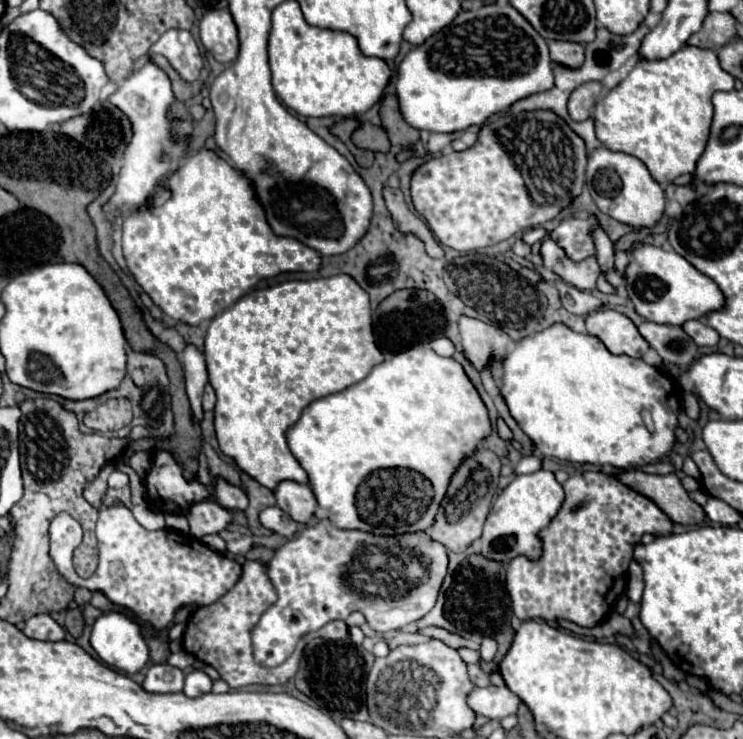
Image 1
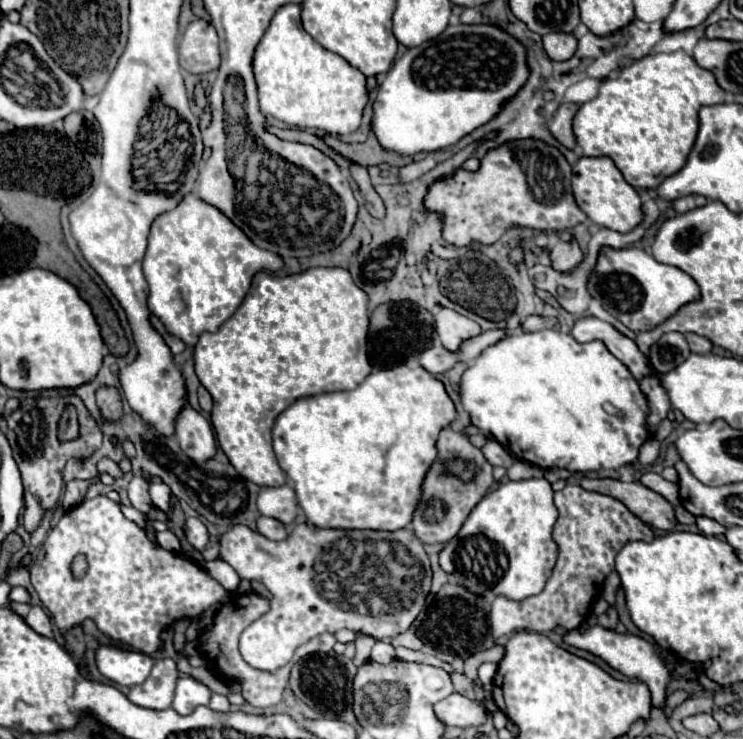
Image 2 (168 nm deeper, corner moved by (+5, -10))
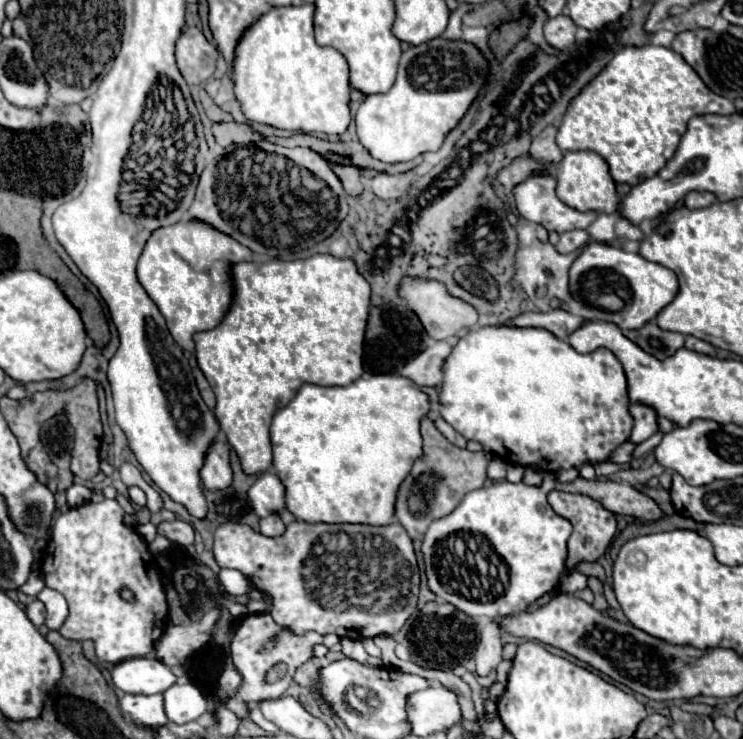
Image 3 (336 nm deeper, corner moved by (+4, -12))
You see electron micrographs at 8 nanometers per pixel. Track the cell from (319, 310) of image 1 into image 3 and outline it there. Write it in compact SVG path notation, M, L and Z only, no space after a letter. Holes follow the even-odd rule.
M315 254L301 260L237 262L229 268L229 278L233 284L231 306L219 326L193 336L195 356L217 396L215 416L241 458L243 470L247 474L261 474L273 460L269 440L271 418L279 408L289 404L303 384L347 386L363 374L361 354L371 288L357 272L353 260L329 254Z

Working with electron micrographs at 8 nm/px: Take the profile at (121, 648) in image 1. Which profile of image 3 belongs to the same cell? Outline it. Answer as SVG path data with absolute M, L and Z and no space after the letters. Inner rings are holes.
M131 658L119 662L113 670L113 684L127 694L161 694L171 684L177 682L177 676L161 664L157 658Z

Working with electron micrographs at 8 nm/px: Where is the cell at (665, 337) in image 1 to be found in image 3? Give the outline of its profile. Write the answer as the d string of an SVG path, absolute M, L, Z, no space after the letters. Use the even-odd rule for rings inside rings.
M647 322L639 330L629 330L627 336L645 352L653 354L655 358L667 358L673 356L679 348L683 348L685 336L679 332L665 332L657 328L655 322Z

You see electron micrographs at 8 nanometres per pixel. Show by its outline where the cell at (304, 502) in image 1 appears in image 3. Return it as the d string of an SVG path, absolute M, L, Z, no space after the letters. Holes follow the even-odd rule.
M263 472L249 488L249 500L257 516L269 516L285 508L285 488L277 474Z

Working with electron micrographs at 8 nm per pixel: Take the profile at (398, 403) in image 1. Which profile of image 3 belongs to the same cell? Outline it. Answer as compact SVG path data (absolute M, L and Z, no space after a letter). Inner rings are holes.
M365 374L349 386L303 384L297 396L271 422L273 468L285 486L287 510L309 524L371 524L393 522L397 488L421 456L419 422L429 412L429 398L399 374Z

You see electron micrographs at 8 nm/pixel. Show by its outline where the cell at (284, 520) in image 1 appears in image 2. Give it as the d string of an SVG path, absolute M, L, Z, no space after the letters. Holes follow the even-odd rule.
M260 516L258 518L258 532L270 540L284 540L288 538L286 534L286 526L282 522L278 522L276 518L268 518L268 516Z

